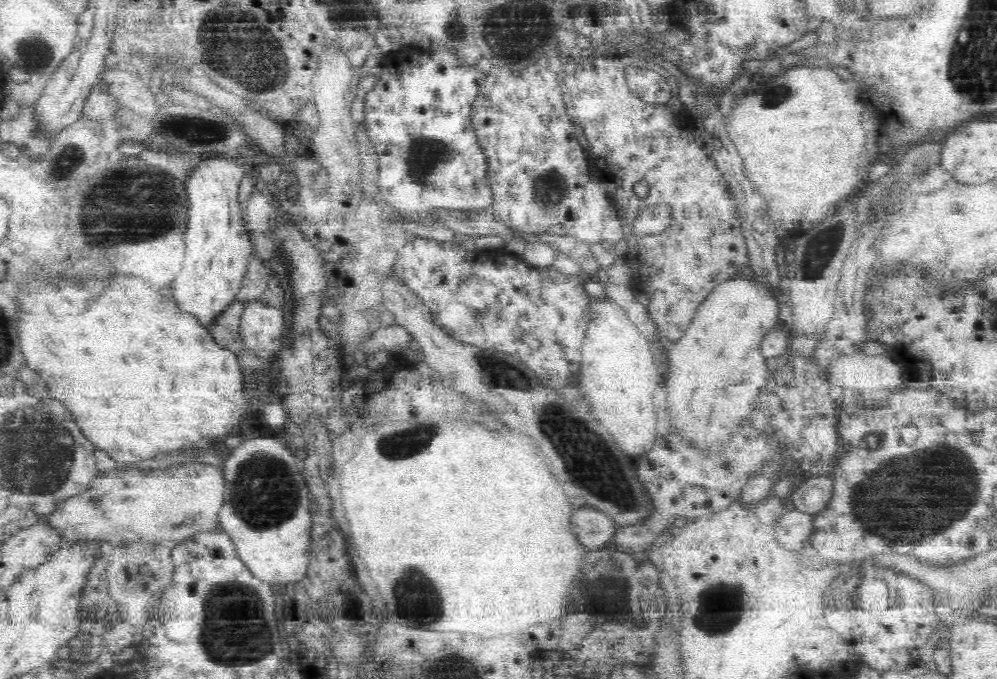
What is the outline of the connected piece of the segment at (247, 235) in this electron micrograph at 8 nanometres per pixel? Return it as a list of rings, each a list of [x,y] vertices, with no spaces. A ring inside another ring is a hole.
[[[212,159],[200,164],[192,178],[186,183],[190,208],[188,211],[188,232],[186,232],[187,251],[182,270],[169,282],[169,295],[177,303],[180,311],[196,316],[204,328],[212,328],[217,316],[224,314],[237,300],[242,288],[247,267],[261,259],[260,239],[256,227],[255,206],[243,199],[247,165],[245,162],[231,162],[224,159]]]

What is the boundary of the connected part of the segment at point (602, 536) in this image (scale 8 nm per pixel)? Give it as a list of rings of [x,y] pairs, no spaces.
[[[584,508],[572,515],[572,526],[574,534],[582,544],[586,544],[590,549],[600,549],[605,545],[612,544],[615,534],[615,524],[612,520],[596,509]]]

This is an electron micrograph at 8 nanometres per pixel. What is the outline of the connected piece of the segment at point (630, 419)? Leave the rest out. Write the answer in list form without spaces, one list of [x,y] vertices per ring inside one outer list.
[[[607,297],[593,300],[586,336],[582,340],[580,368],[575,374],[573,384],[587,401],[592,414],[614,436],[614,442],[618,444],[618,448],[630,456],[644,454],[656,446],[654,430],[656,430],[658,422],[654,422],[656,418],[654,418],[654,400],[652,398],[654,398],[654,390],[660,382],[658,366],[663,366],[659,351],[654,352],[654,347],[648,346],[648,340],[626,316],[624,310]]]

